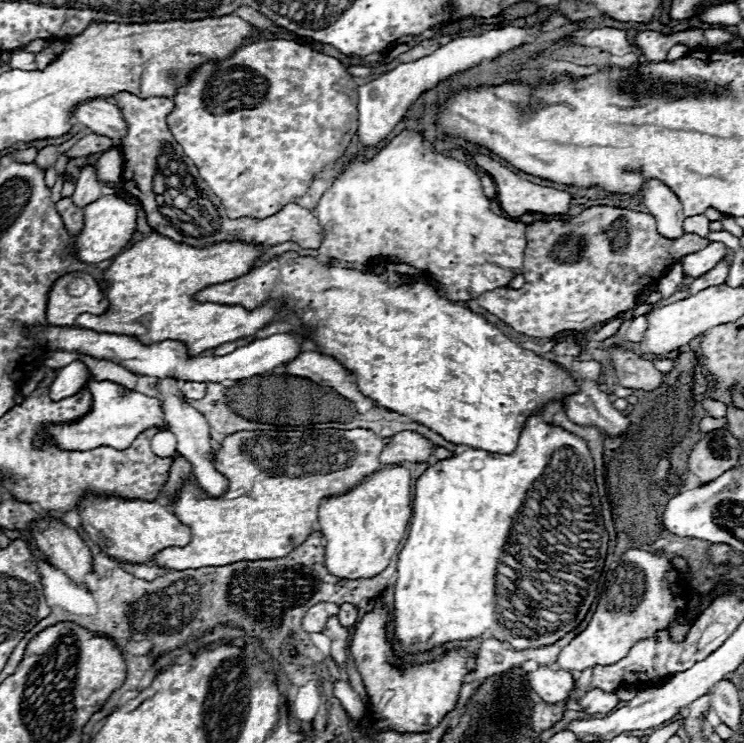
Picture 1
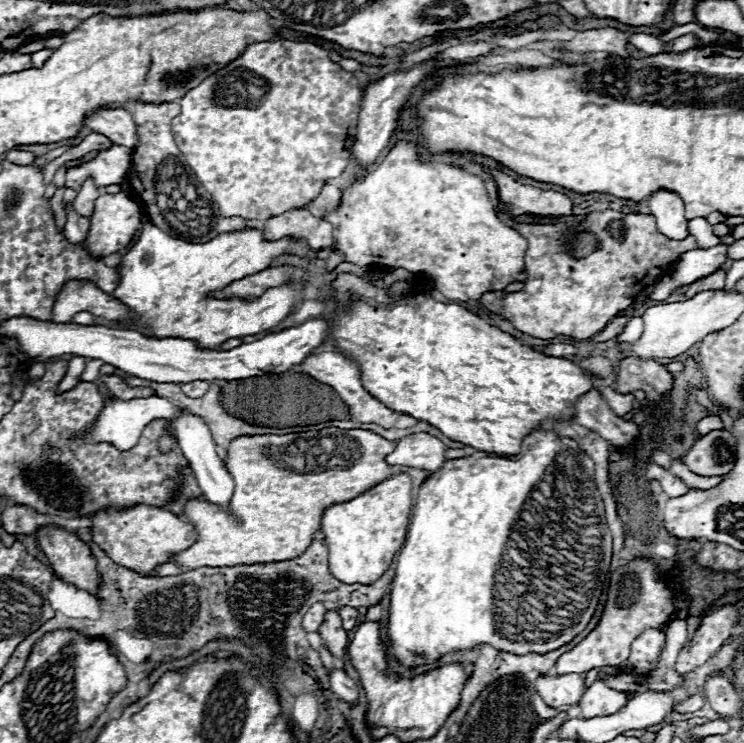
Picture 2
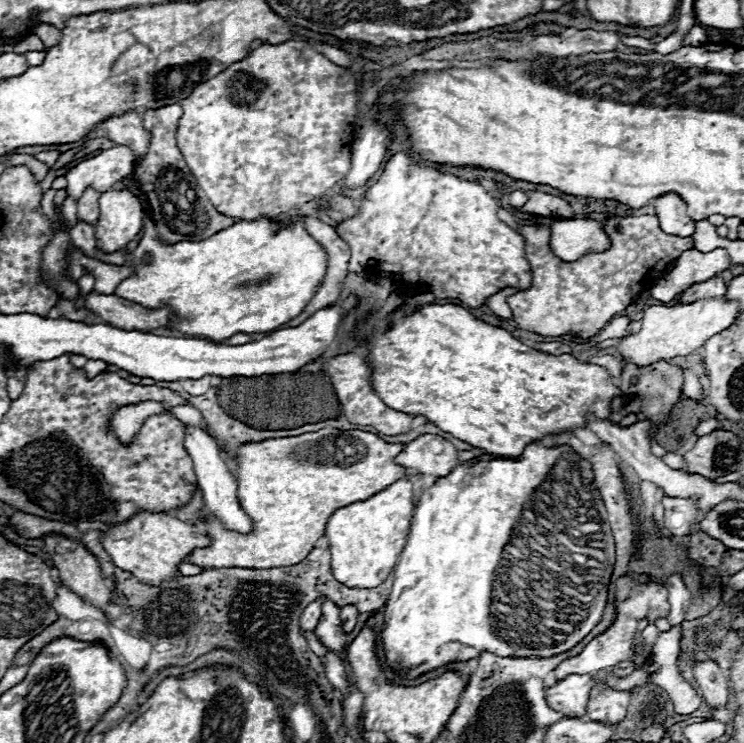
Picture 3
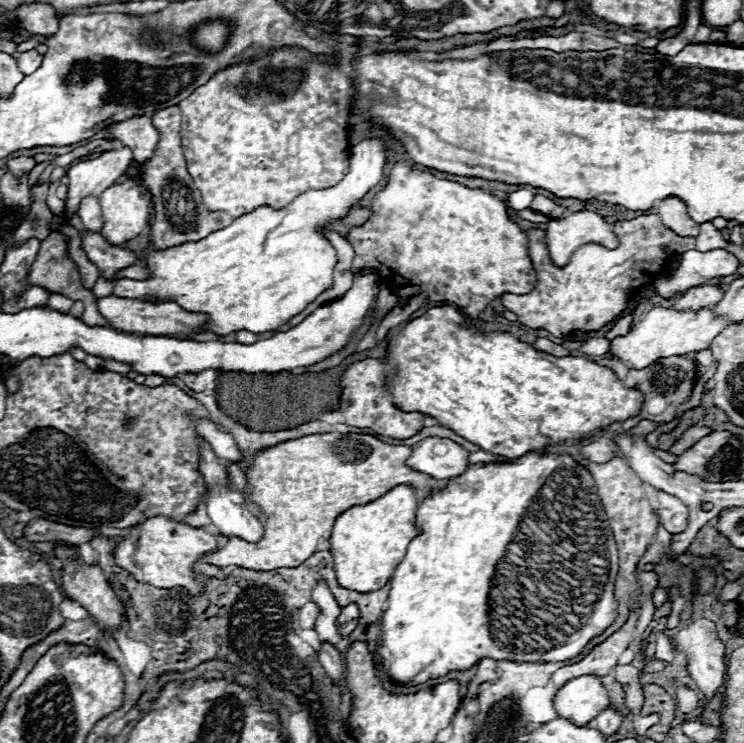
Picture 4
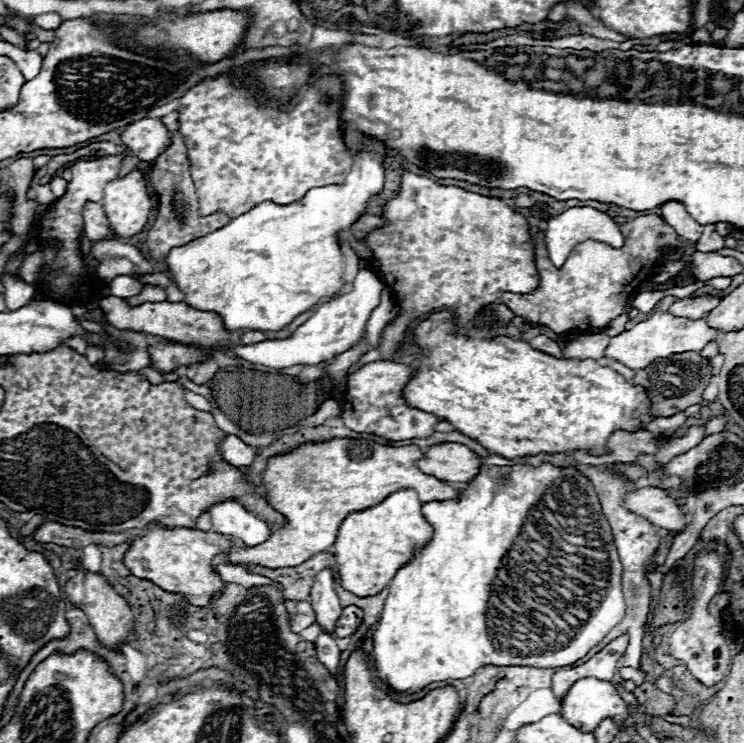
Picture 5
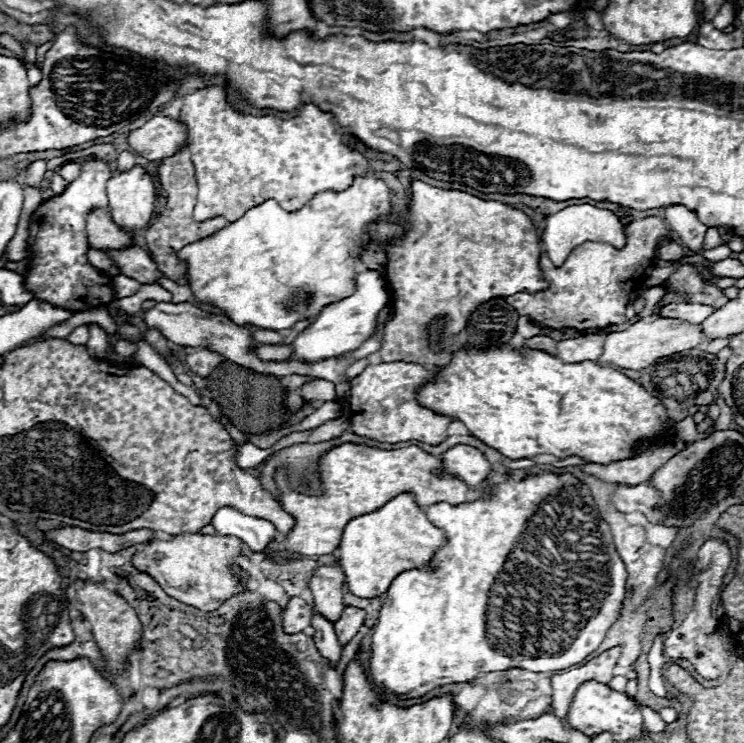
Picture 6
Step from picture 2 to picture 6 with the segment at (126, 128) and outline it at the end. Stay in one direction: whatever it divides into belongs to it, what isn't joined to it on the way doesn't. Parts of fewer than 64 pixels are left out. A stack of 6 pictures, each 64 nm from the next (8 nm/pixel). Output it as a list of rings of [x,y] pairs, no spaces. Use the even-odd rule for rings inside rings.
[[[154,116],[130,132],[128,144],[146,160],[162,160],[188,144],[188,128],[178,118]]]

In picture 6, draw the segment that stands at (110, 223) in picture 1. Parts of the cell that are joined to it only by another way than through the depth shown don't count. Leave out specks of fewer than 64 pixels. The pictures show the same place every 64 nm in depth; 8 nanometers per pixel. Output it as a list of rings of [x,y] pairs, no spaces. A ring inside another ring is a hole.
[[[132,166],[130,170],[112,176],[106,184],[106,194],[110,216],[116,224],[128,232],[148,226],[158,190],[152,176],[142,166]]]

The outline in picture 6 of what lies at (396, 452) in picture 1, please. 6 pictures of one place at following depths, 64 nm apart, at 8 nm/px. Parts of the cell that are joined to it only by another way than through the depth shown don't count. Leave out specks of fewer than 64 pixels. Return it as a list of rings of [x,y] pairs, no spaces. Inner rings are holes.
[[[458,444],[448,452],[444,452],[440,458],[444,462],[444,472],[456,474],[458,478],[462,478],[466,484],[474,488],[482,486],[482,482],[492,472],[492,464],[486,460],[486,456],[472,446]]]

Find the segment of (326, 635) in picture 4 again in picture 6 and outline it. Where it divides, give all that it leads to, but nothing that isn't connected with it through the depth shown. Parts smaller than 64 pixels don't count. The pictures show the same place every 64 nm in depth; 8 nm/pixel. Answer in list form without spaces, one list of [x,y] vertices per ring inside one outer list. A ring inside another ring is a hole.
[[[338,564],[318,566],[310,576],[310,592],[314,596],[314,608],[330,622],[338,620],[344,610],[342,586],[344,586],[344,572]]]

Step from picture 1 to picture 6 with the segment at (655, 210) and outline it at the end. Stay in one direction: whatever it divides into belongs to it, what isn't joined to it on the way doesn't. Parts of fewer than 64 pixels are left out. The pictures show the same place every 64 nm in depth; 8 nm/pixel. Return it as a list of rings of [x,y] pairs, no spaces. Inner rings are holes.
[[[670,206],[666,208],[666,222],[688,250],[698,254],[704,252],[704,236],[708,226],[698,220],[694,210],[688,210],[686,206]]]

